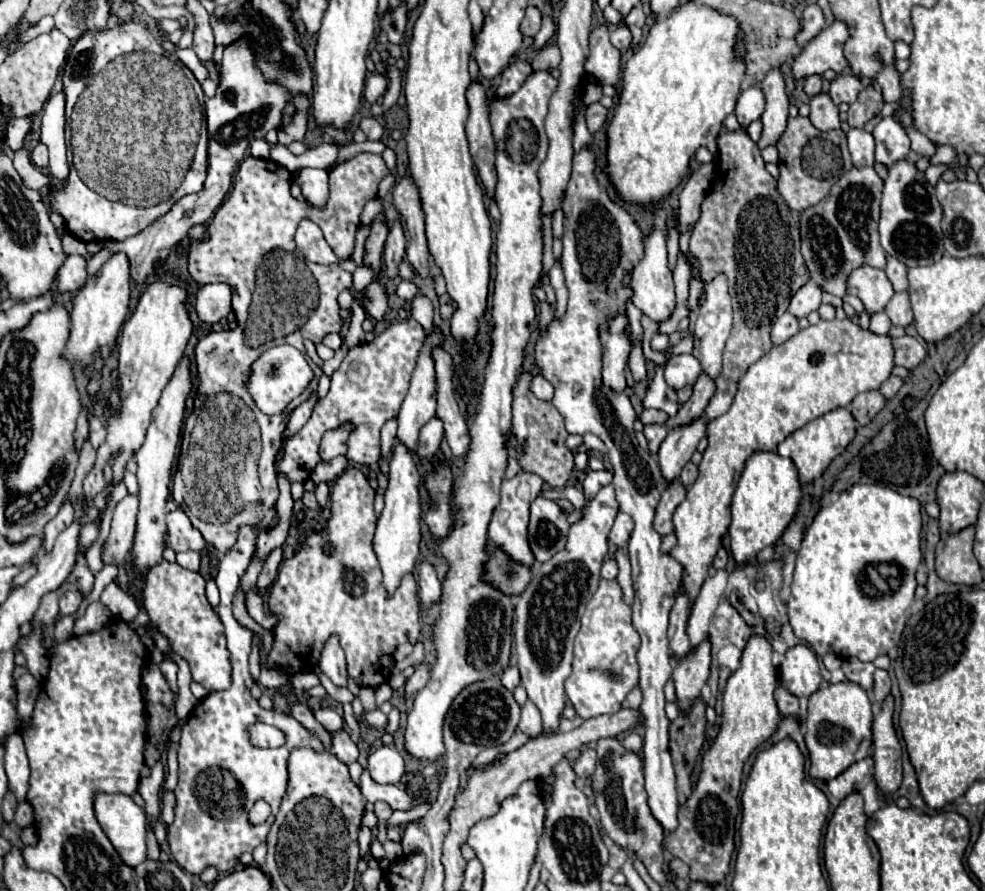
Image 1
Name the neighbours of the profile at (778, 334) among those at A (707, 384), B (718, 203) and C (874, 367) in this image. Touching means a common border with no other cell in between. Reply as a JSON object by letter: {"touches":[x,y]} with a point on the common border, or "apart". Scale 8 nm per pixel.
{"A":"apart","B":{"touches":[772,326]},"C":{"touches":[787,339]}}

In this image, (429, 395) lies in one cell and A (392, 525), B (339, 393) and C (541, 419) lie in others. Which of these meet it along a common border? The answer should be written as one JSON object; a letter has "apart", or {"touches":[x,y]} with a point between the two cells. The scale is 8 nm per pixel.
{"A":{"touches":[406,447]},"B":{"touches":[410,377]},"C":"apart"}

